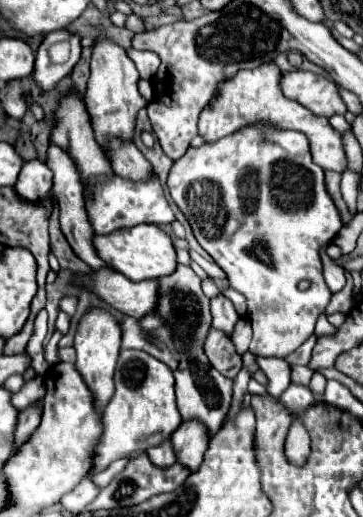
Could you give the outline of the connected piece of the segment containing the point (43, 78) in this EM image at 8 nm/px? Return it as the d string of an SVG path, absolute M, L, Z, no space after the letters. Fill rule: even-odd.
M55 31L55 33L45 35L45 39L41 41L37 55L35 55L35 71L33 71L35 83L43 91L55 89L55 85L71 73L73 65L79 61L79 53L81 53L81 43L79 43L79 37L75 37L73 33ZM63 41L69 43L69 57L63 63L53 63L49 57L49 49L57 43L63 43Z

